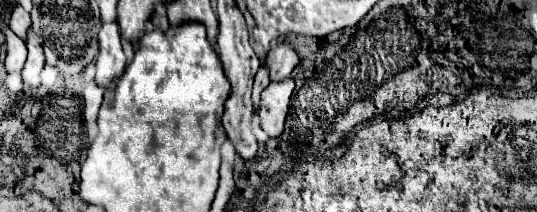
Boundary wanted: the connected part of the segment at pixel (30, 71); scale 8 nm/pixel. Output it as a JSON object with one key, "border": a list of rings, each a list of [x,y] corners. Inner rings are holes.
{"border":[[[29,28],[27,32],[27,38],[25,38],[25,46],[27,46],[27,60],[25,60],[25,66],[23,66],[23,82],[29,86],[29,88],[37,88],[39,86],[39,74],[45,66],[45,56],[43,56],[43,48],[37,40],[37,36],[33,34],[33,30]]]}

